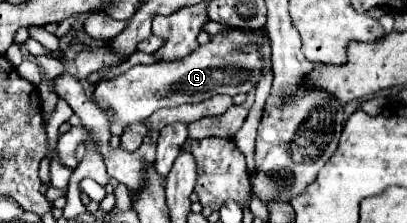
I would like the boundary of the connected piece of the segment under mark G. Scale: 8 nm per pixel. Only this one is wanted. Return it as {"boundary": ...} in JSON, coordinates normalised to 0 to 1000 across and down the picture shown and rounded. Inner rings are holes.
{"boundary":[[[568,139],[523,157],[518,193],[494,202],[484,229],[474,229],[474,247],[459,247],[445,274],[332,291],[278,354],[253,354],[238,372],[224,444],[268,543],[312,570],[322,552],[356,543],[371,507],[400,480],[489,462],[538,417],[568,435],[582,417],[607,417],[636,363],[636,327],[641,327],[636,238],[617,157]]]}

